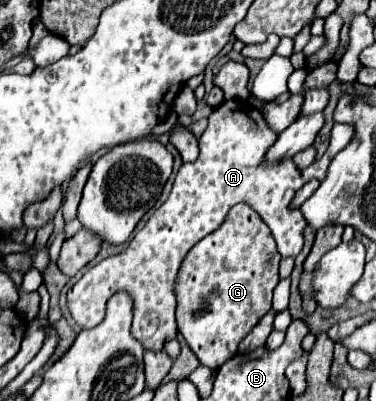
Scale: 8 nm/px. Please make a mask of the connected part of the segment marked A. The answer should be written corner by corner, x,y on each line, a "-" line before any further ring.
225,100
211,110
209,126
199,138
199,156
195,162
187,162
179,168
167,202
161,204
145,228
135,234
127,250
89,268
69,290
67,306
73,320
81,328
97,326
103,318
103,306
107,300
115,292
125,290
133,298
133,338
139,340
145,350
161,352
165,342
177,338
175,282
187,252
201,238
221,226
231,206
245,202
267,222
281,256
297,256
303,248
303,230
307,222
299,210
289,210
289,202
307,180
323,180
327,176
327,166
335,154
351,142
351,138
353,126
335,124
327,151
307,170
299,170
293,160
265,164
265,150
277,140
277,134
265,124
261,110
253,104
243,100

